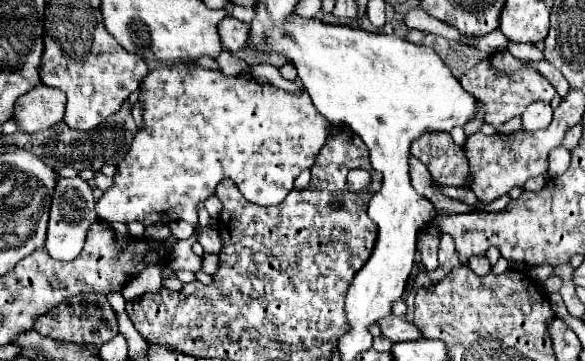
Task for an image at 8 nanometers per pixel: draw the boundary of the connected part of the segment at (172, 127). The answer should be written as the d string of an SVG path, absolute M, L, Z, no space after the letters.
M179 63L179 65L159 65L155 67L141 83L141 95L139 95L139 101L143 105L143 129L139 129L133 137L133 143L129 147L129 153L125 155L125 159L117 165L117 173L115 173L115 179L113 179L113 187L107 189L103 193L103 197L97 201L95 205L95 211L99 213L99 219L103 221L121 221L121 223L141 223L143 227L149 227L149 225L157 225L157 223L163 223L163 225L169 225L173 221L185 221L191 225L198 224L198 206L199 203L203 203L205 199L209 199L213 193L215 193L215 187L223 181L223 179L231 179L239 191L243 193L243 197L249 201L249 203L255 203L255 205L277 205L285 199L285 195L293 189L293 181L297 179L297 175L305 169L311 169L321 147L325 145L325 141L331 137L333 133L333 125L327 123L327 119L315 109L311 97L307 91L285 91L285 89L277 89L269 83L257 83L249 73L243 73L239 77L225 77L223 73L219 71L207 71L207 69L201 69L201 67L191 67L187 63Z

